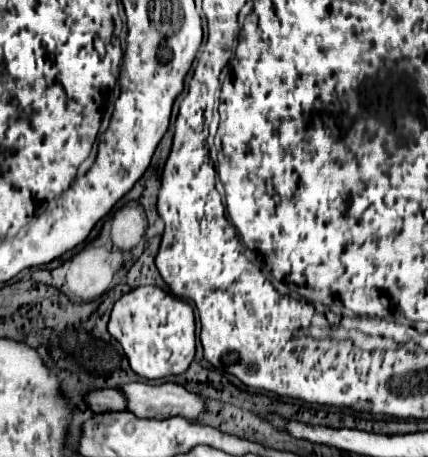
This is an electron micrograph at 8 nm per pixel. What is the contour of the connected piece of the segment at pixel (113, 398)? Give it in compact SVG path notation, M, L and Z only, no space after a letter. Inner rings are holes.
M101 389L101 391L93 391L87 397L89 407L95 413L105 413L105 411L125 411L127 403L125 403L125 393L121 393L119 389Z

